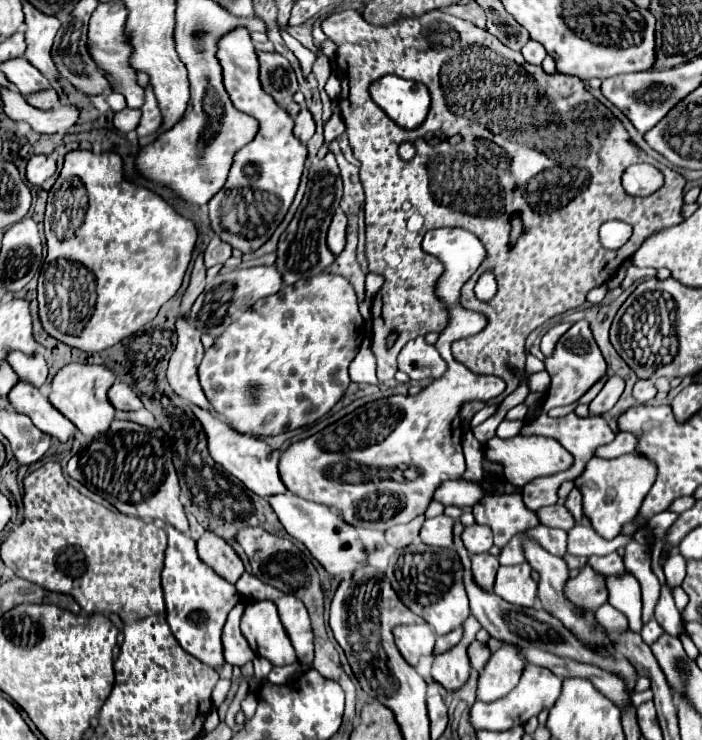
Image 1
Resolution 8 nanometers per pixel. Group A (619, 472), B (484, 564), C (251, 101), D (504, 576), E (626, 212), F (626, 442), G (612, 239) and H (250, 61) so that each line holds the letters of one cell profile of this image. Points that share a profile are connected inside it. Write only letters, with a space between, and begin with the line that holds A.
A
B
C H
D
E
F
G

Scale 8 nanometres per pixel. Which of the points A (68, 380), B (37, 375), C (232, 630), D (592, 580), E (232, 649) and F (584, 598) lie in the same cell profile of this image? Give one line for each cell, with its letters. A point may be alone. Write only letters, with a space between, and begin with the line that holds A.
A
B
C E
D F

